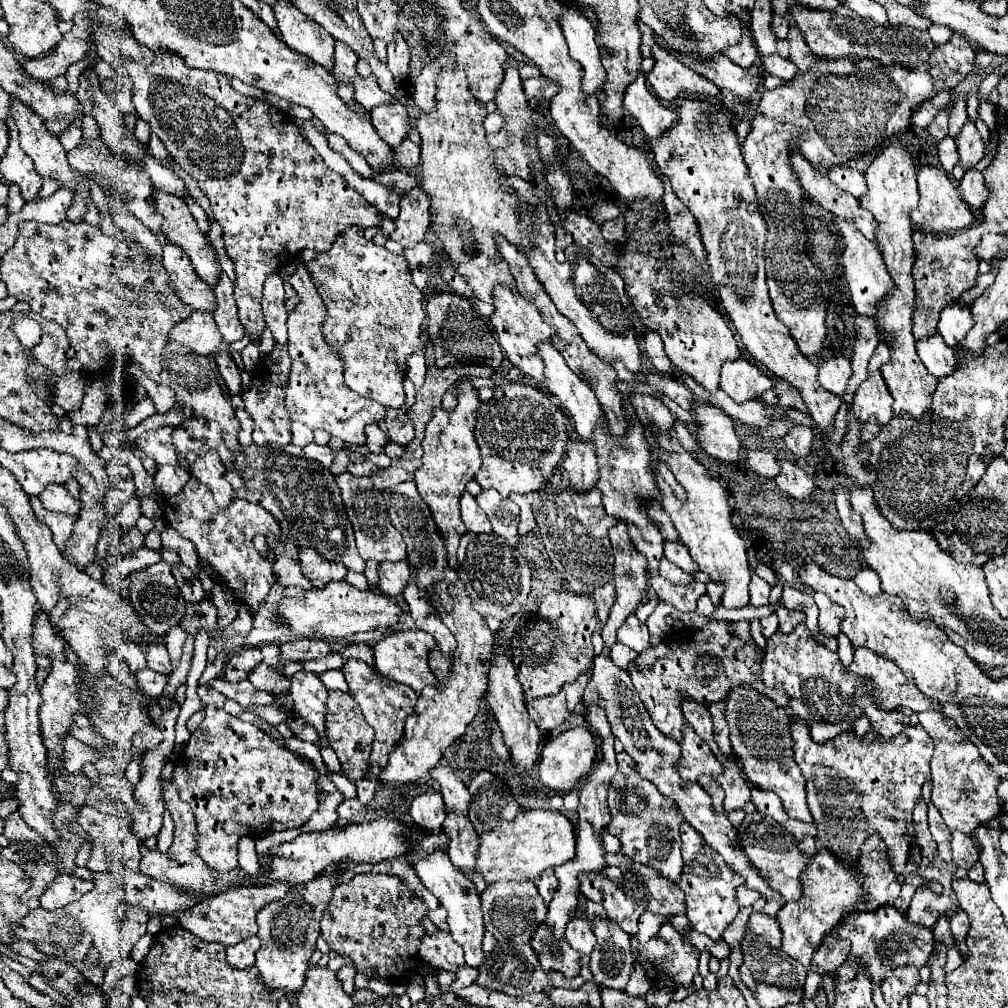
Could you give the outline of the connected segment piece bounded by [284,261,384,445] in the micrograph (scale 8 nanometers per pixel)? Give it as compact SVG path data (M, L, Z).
M302 261L296 263L290 285L296 289L296 295L300 299L298 305L288 313L288 353L292 359L292 369L284 405L290 413L290 419L304 423L310 429L324 429L332 437L340 437L350 445L364 445L364 427L382 421L384 407L380 407L380 403L372 403L370 399L360 399L360 395L346 387L342 379L344 365L340 363L340 359L336 359L336 355L332 355L332 349L326 347L322 339L320 327L324 323L324 303L320 303L312 275Z

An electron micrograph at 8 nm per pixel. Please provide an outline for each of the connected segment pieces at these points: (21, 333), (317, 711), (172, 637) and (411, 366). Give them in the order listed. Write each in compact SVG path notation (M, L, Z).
M26 317L24 321L18 321L14 325L14 333L20 339L20 343L24 345L24 349L28 351L36 343L34 339L40 339L40 325L36 325L32 319Z
M300 671L290 677L288 697L292 699L292 715L304 719L314 729L324 729L328 691L320 677L310 671Z
M179 625L172 627L172 631L170 631L170 633L166 633L166 646L170 661L172 661L172 669L176 669L180 663L183 653L182 648L186 637L186 633L180 628Z
M412 353L406 365L408 365L406 377L410 377L410 381L414 383L414 387L418 389L424 383L424 377L426 377L426 367L428 367L426 353Z

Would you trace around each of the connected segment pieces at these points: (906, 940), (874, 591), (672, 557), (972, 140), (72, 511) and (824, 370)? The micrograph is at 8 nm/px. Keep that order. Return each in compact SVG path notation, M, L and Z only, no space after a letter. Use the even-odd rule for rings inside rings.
M882 905L876 911L870 911L868 915L864 913L852 915L838 925L838 939L850 941L852 947L846 963L842 963L834 973L836 981L842 981L842 983L852 981L856 977L856 969L862 965L864 969L868 969L872 985L881 987L886 965L898 967L898 965L910 963L910 965L922 967L928 963L928 957L932 953L932 931L924 925L902 925L902 923L890 925L890 915L906 915L906 913L900 913L892 905ZM880 927L884 927L884 931L880 931Z
M862 569L862 571L854 577L854 583L856 583L866 595L870 595L870 597L876 597L876 595L882 593L882 589L880 589L880 579L878 579L876 571L872 571L872 569Z
M664 541L664 557L688 573L696 573L698 567L688 555L688 549L680 541Z
M970 119L962 127L956 145L958 145L960 161L968 161L968 165L976 165L982 159L982 155L984 155L984 145L982 145L980 133L978 133L976 125Z
M48 485L44 493L40 493L38 497L42 501L42 505L48 511L56 511L56 513L66 513L66 515L78 515L80 513L80 501L74 499L72 495L68 495L68 491L64 489L64 485Z
M834 357L834 359L828 359L820 369L818 369L818 381L820 385L842 397L848 389L848 381L852 377L852 365L846 357Z

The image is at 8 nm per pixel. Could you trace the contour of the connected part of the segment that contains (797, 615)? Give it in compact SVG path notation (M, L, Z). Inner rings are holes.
M776 607L776 615L780 619L780 633L790 633L796 625L806 623L806 615L802 611L790 611L786 607Z

